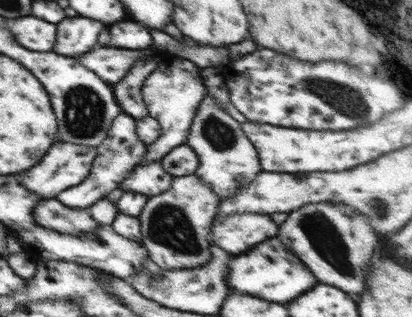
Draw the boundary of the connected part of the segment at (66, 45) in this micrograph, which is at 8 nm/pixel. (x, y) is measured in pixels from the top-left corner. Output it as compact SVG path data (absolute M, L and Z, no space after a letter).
M64 18L58 24L58 38L54 52L64 56L80 56L96 46L96 38L104 30L104 24L90 18Z

